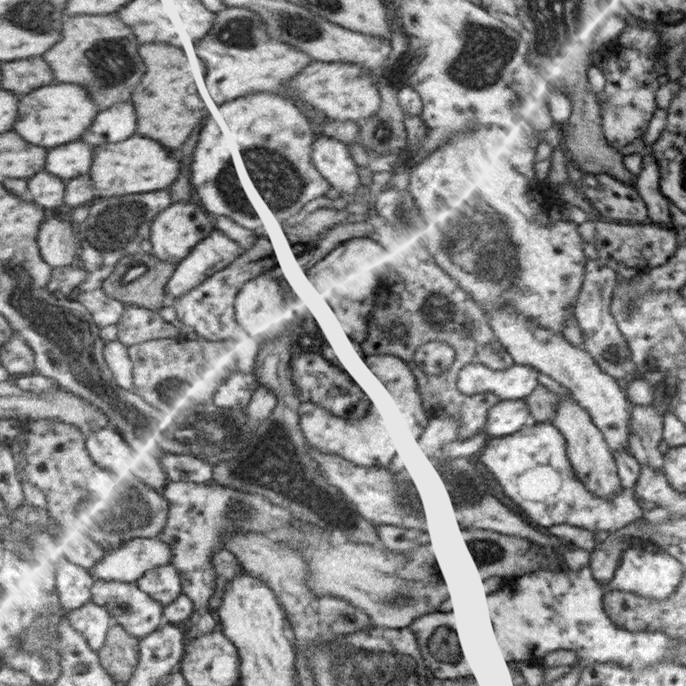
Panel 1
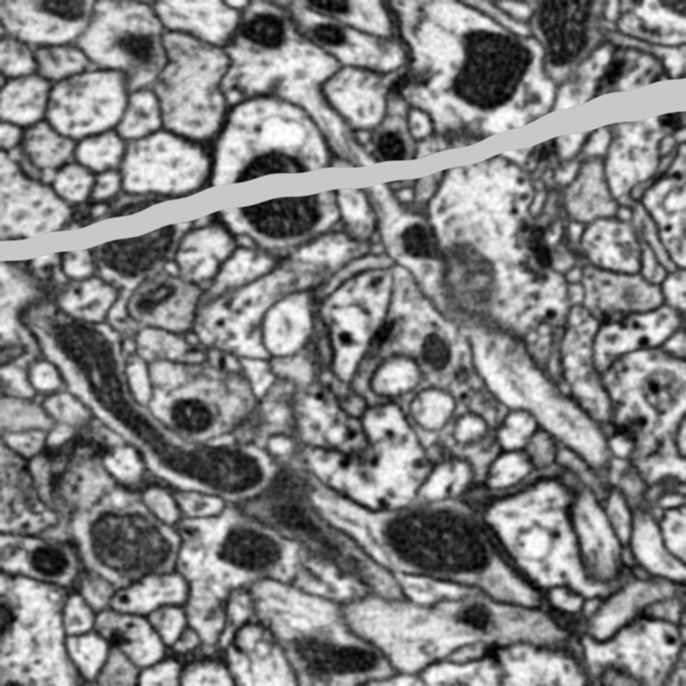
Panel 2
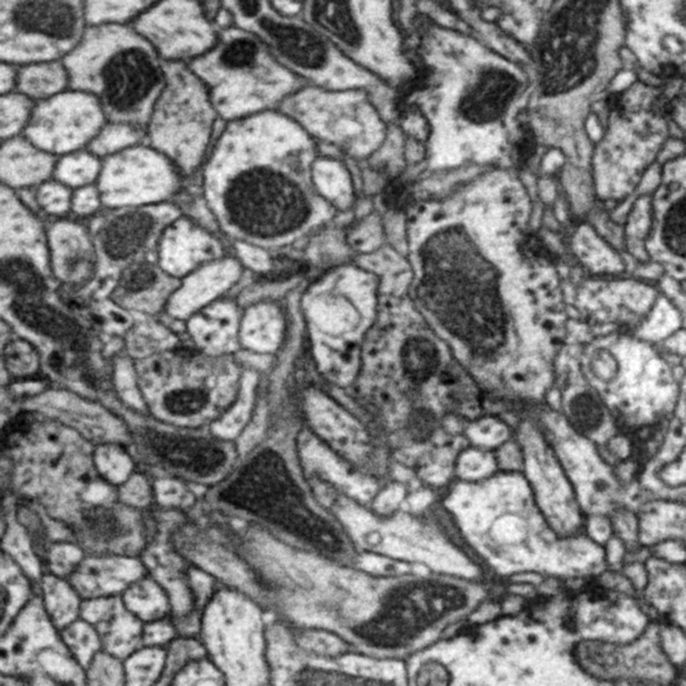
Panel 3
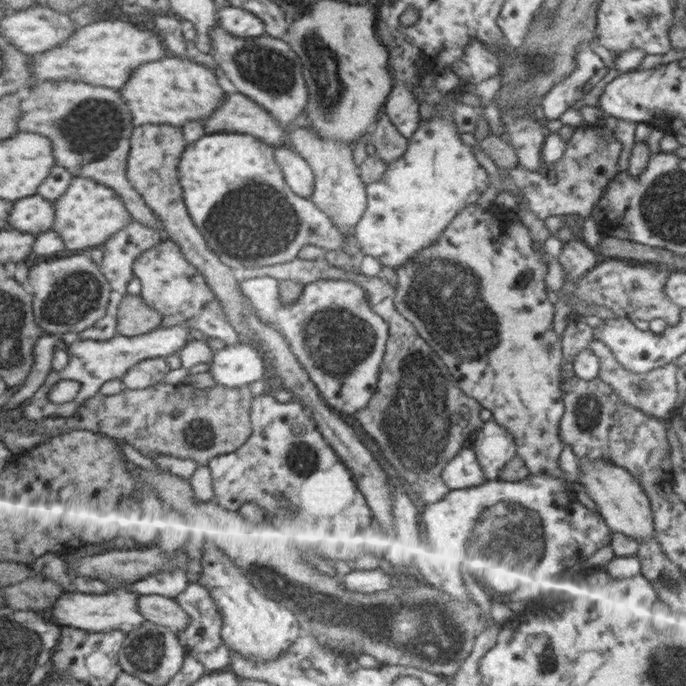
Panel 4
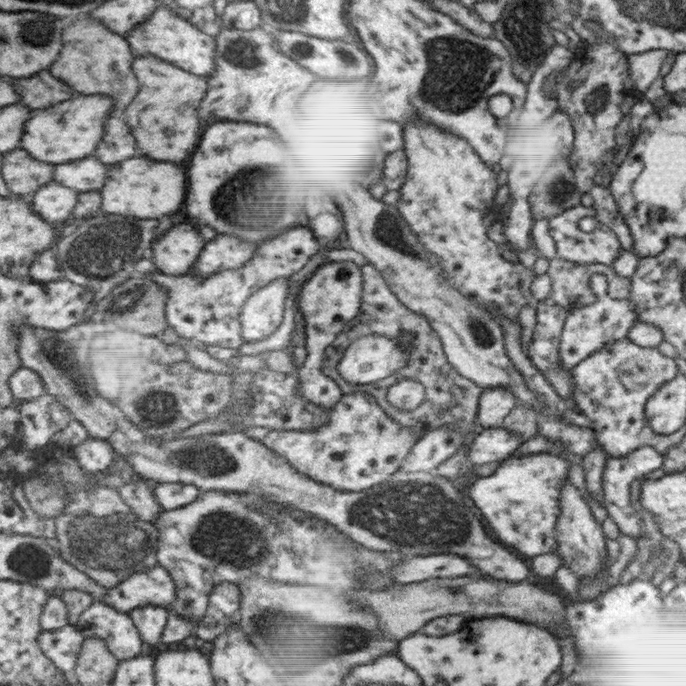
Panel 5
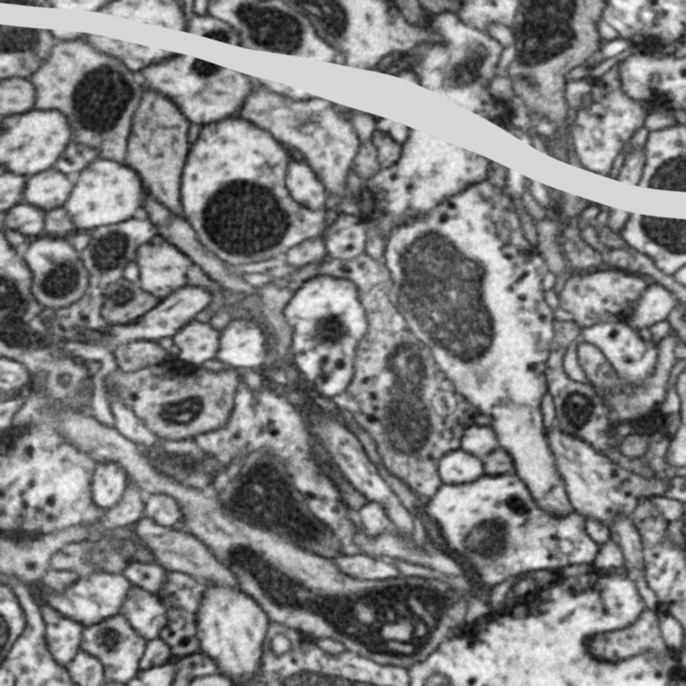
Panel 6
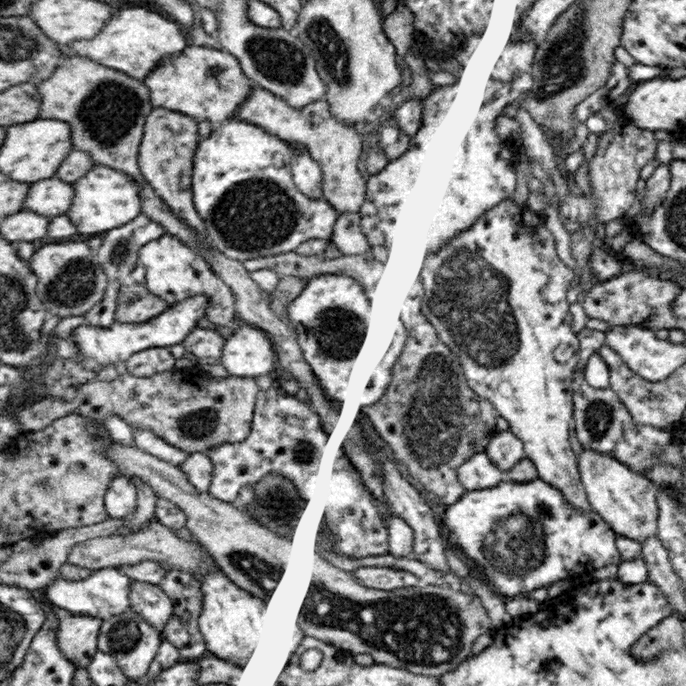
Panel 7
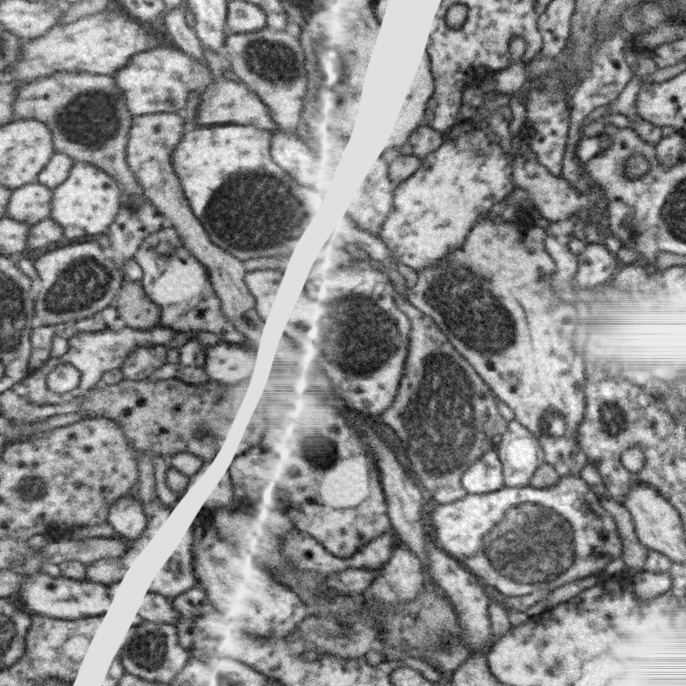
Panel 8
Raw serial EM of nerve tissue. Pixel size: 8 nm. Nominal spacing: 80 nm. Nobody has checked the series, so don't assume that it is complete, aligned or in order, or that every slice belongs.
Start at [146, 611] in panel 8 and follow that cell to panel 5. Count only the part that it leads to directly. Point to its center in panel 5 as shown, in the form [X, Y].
[152, 621]

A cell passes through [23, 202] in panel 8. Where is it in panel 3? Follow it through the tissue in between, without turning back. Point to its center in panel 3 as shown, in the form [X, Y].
[76, 170]

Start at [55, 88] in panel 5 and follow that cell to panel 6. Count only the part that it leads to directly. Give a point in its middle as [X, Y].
[12, 97]

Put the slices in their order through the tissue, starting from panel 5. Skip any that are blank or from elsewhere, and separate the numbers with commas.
5, 2, 1, 3, 6, 7, 4, 8

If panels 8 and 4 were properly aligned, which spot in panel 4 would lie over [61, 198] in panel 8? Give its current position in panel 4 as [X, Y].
[57, 210]

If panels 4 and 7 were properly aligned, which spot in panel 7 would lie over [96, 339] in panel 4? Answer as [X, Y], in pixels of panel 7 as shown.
[97, 324]

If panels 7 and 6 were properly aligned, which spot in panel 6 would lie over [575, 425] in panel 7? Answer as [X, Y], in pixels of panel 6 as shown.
[553, 418]

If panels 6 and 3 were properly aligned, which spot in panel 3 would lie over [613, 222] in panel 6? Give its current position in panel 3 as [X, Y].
[633, 229]

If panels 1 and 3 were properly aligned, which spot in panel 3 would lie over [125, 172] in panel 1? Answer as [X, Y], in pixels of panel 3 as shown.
[138, 183]

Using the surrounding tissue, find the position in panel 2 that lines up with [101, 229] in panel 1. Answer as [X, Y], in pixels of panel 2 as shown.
[125, 247]

